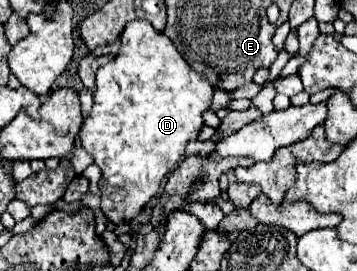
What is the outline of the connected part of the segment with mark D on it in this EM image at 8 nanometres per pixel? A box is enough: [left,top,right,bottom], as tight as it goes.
[78,20,214,224]

